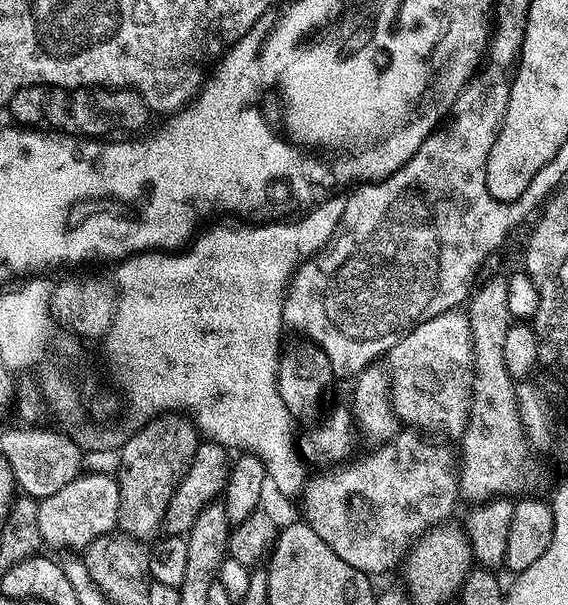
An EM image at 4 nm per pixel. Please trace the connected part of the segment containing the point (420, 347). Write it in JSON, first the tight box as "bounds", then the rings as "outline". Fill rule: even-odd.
{"bounds":[386,309,473,440],"outline":[[[459,309],[447,310],[444,314],[434,316],[434,320],[426,320],[415,326],[405,338],[398,340],[398,344],[394,344],[388,351],[386,373],[390,383],[392,407],[396,409],[396,415],[405,427],[415,428],[429,435],[445,434],[453,440],[464,437],[464,429],[468,426],[468,407],[472,397],[473,375],[472,333],[467,313]]]}

